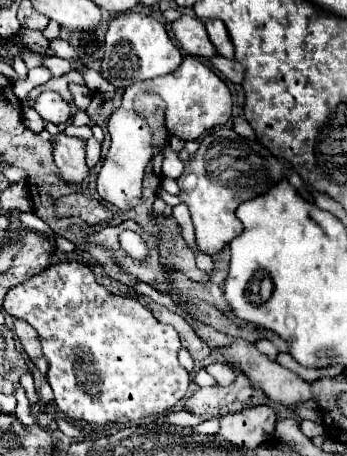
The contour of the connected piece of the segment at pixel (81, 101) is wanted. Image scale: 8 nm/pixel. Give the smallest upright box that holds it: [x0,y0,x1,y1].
[69,83,91,109]

